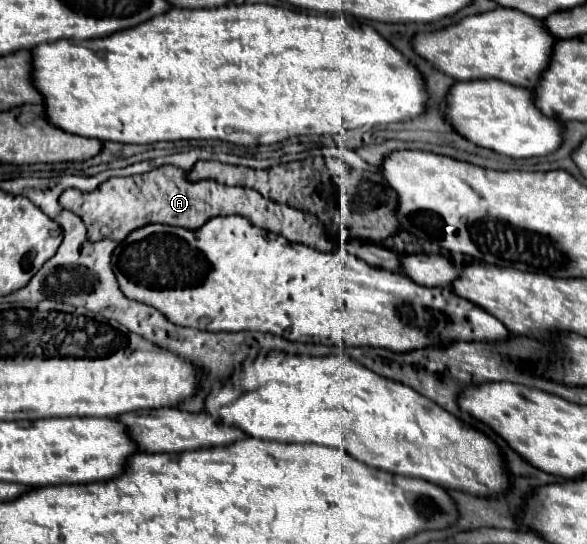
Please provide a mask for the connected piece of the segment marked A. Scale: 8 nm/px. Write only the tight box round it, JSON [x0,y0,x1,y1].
[60,166,338,252]

